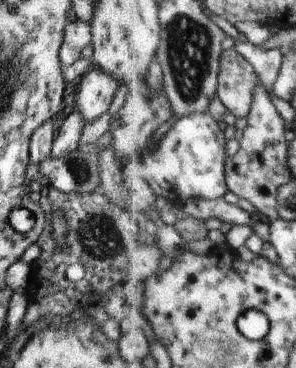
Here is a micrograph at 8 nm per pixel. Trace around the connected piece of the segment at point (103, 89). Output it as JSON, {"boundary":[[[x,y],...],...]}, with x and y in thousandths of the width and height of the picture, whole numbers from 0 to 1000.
{"boundary":[[[324,185],[274,209],[250,288],[280,315],[287,337],[361,304],[402,226],[378,204]]]}

